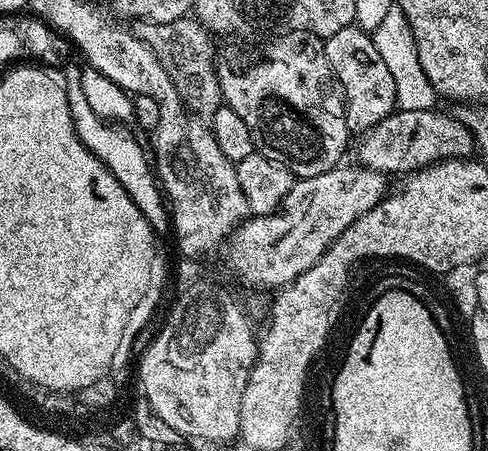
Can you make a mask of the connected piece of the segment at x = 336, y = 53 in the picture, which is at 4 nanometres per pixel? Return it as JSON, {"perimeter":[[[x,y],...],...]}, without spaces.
{"perimeter":[[[355,24],[342,27],[342,31],[334,31],[331,42],[327,43],[326,59],[343,93],[344,117],[353,134],[367,133],[397,108],[394,79],[386,63],[382,63],[382,55],[378,55],[374,47],[371,32],[365,32]]]}

